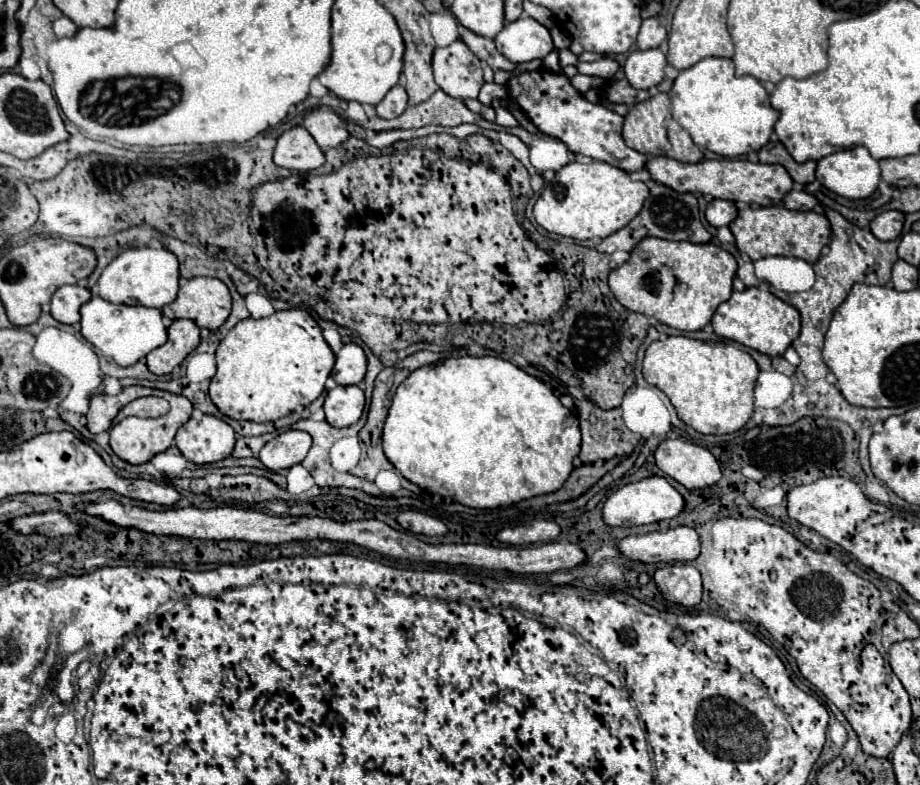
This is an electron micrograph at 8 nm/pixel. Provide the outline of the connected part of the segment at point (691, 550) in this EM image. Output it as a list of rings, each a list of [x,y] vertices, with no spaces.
[[[674,527],[646,535],[632,535],[618,541],[618,551],[632,561],[676,563],[700,555],[700,539],[692,527]]]

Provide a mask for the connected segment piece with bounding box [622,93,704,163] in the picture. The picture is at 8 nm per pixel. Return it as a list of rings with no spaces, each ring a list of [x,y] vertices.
[[[658,93],[656,97],[650,97],[642,103],[636,103],[628,115],[624,117],[624,129],[622,129],[622,137],[626,141],[628,147],[636,149],[638,153],[656,157],[672,157],[676,161],[684,161],[684,163],[698,163],[702,161],[702,149],[698,145],[694,145],[694,141],[690,139],[688,131],[682,129],[674,119],[672,119],[672,103],[670,97],[666,93]]]

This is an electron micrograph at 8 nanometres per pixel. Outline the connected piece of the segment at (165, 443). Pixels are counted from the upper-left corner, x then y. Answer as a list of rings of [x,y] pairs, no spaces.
[[[162,391],[160,393],[162,397],[168,399],[170,403],[170,411],[158,419],[142,419],[142,417],[126,417],[122,419],[120,423],[116,423],[112,429],[110,429],[110,447],[112,451],[126,463],[130,465],[142,465],[142,463],[148,463],[154,455],[166,451],[172,441],[174,441],[174,435],[176,431],[190,419],[190,413],[192,413],[192,403],[182,397],[182,395],[174,395],[174,393],[168,393],[168,391]]]

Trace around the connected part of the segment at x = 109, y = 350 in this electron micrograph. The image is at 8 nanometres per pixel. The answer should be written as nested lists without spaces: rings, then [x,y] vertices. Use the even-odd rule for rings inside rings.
[[[92,297],[88,303],[80,307],[80,333],[82,337],[94,345],[106,359],[112,359],[120,367],[130,367],[142,357],[146,357],[152,349],[166,343],[166,325],[162,321],[160,309],[150,307],[130,307],[130,305],[114,305],[104,301],[102,297]]]

